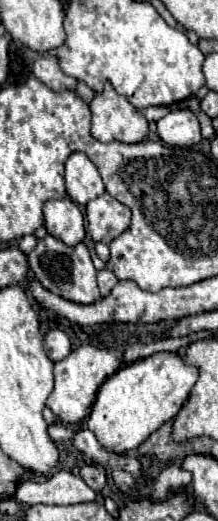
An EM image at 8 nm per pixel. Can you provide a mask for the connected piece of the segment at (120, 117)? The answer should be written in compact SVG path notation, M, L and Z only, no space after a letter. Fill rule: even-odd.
M110 83L90 103L92 135L98 141L140 143L148 135L148 121L132 107L126 97L118 95Z

